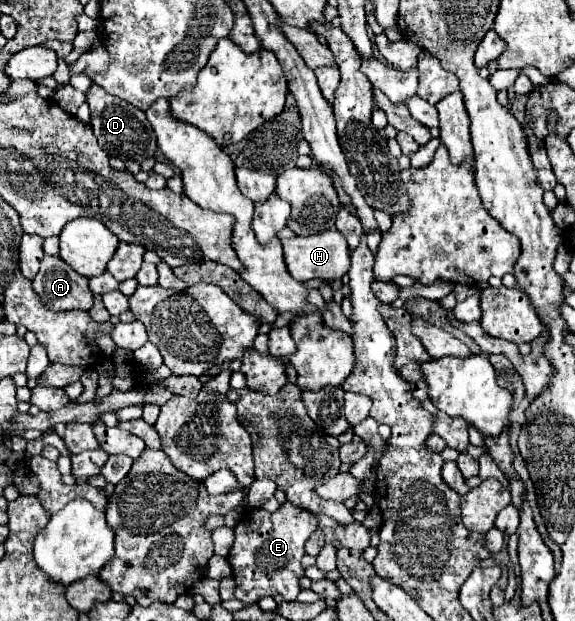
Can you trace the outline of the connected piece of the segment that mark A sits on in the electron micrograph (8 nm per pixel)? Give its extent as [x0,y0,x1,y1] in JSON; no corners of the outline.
[33,256,93,312]

